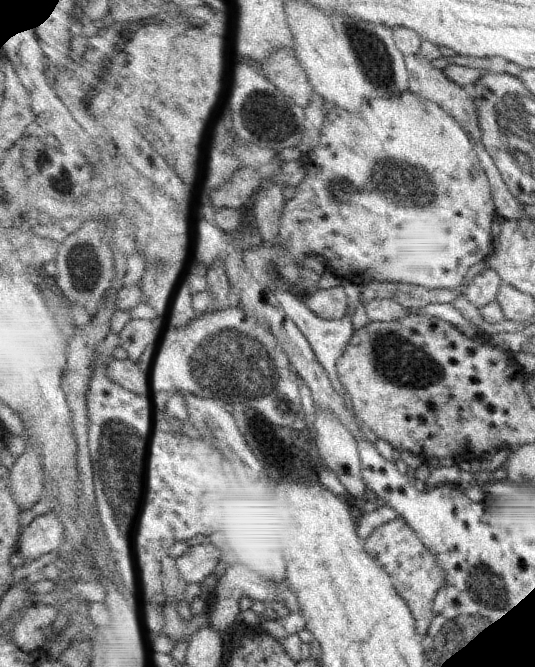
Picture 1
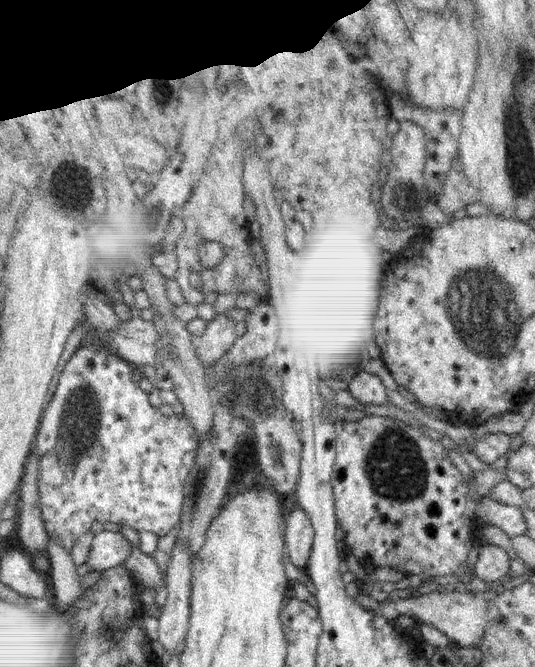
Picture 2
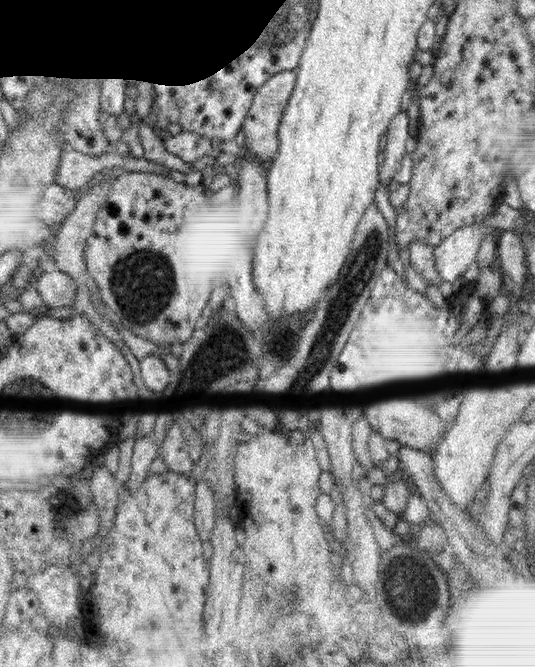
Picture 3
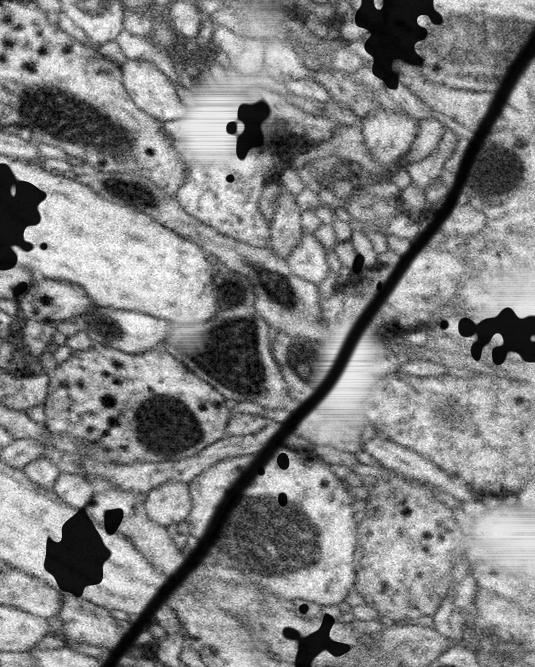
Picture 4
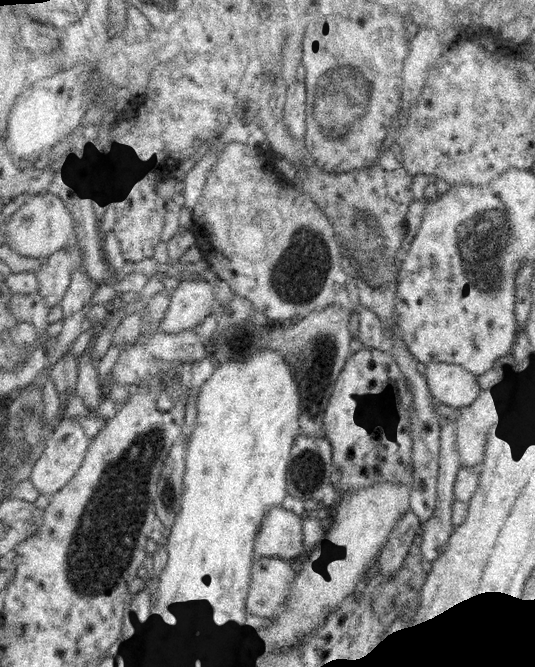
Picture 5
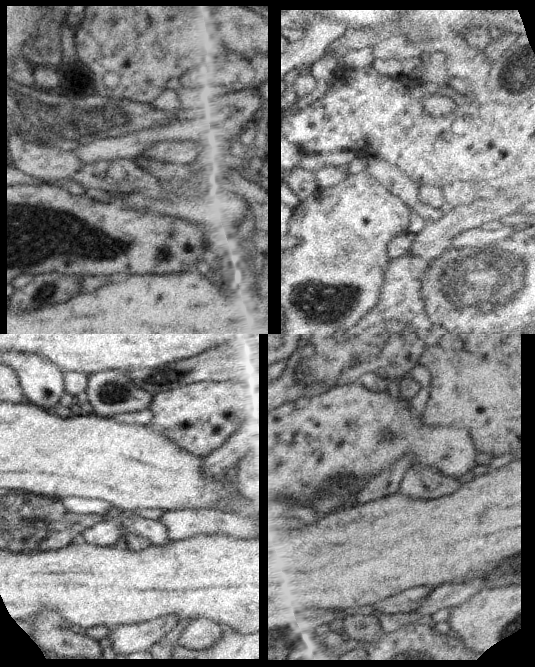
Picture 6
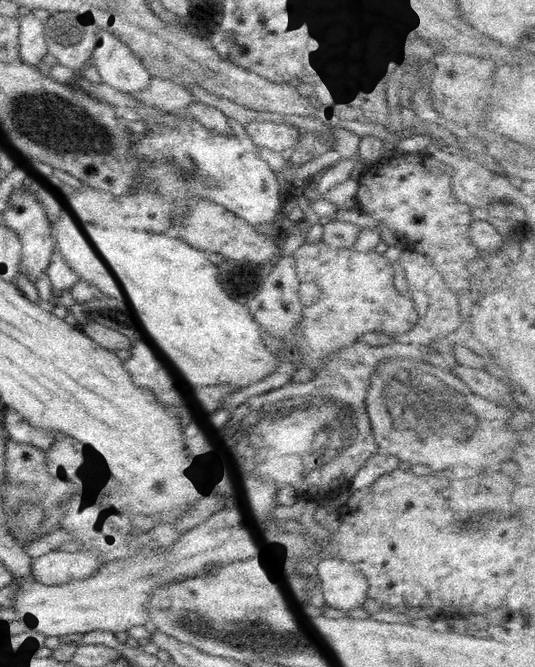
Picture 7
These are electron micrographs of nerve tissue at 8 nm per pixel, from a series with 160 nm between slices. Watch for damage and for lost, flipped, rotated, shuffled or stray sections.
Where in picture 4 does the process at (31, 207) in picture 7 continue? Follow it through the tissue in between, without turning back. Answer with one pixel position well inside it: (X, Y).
(48, 300)

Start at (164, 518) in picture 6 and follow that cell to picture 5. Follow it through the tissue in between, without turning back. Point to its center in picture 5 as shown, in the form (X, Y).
(472, 423)

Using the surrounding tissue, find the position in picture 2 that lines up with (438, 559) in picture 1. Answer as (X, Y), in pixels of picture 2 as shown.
(329, 658)

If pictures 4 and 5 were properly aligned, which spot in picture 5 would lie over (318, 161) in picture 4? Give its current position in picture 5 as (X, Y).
(106, 290)

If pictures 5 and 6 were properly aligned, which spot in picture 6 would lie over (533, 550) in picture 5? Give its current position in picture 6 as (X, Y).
(130, 626)

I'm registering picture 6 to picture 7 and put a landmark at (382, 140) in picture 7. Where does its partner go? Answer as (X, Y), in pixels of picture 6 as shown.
(288, 77)

